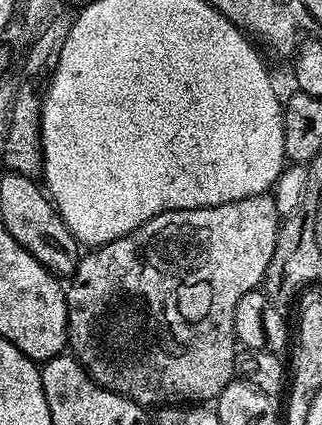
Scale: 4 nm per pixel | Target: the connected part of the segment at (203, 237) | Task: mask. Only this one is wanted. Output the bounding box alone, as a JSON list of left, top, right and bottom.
[66,193,280,408]

